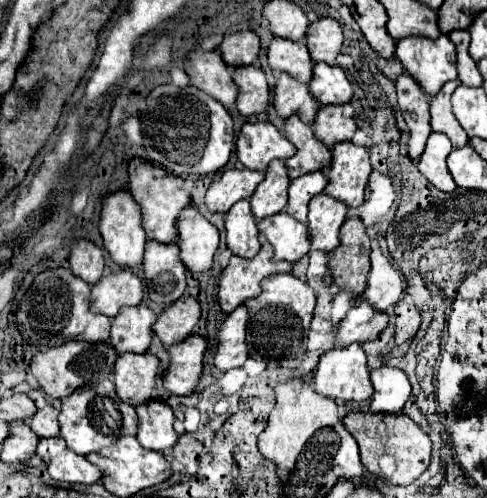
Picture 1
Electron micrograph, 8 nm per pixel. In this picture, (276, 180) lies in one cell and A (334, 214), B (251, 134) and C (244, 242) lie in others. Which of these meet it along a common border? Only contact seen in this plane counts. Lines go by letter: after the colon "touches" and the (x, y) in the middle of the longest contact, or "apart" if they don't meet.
A: apart
B: touches (272, 160)
C: touches (251, 211)

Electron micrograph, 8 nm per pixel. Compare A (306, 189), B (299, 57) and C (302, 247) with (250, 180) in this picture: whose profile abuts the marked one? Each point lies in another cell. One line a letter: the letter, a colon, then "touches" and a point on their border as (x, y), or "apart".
A: apart
B: apart
C: apart

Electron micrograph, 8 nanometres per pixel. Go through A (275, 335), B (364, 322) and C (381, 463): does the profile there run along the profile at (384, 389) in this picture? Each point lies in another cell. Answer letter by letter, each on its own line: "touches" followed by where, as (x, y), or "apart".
A: apart
B: apart
C: touches (380, 412)

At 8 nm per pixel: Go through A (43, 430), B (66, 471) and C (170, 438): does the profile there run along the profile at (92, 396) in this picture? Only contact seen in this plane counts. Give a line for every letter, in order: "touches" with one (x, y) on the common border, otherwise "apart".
A: touches (58, 422)
B: touches (68, 447)
C: touches (137, 421)

